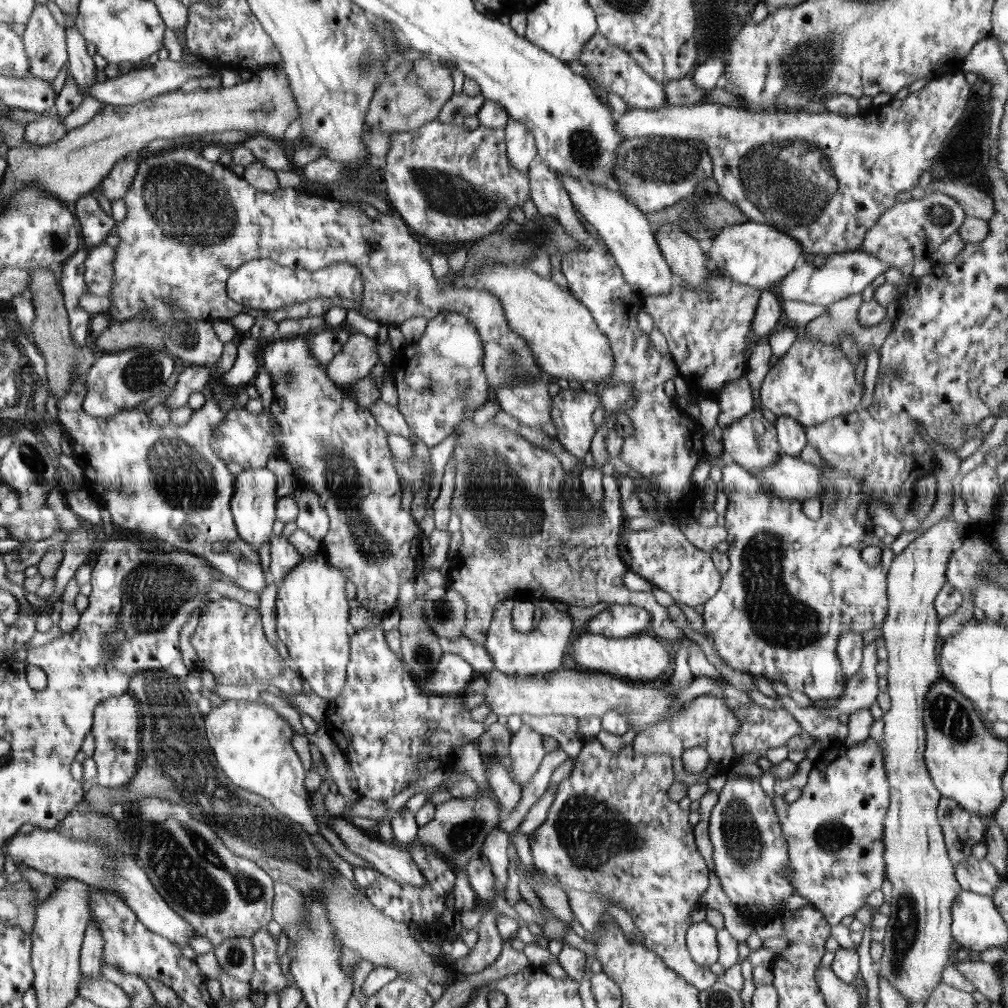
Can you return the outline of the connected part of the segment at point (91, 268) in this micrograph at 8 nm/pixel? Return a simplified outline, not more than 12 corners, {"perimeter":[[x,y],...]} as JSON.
{"perimeter":[[115,248],[88,249],[84,279],[91,292],[112,290]]}

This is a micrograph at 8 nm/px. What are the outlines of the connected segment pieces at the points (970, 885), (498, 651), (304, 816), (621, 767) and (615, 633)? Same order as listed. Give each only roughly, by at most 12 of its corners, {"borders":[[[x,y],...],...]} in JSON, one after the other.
{"borders":[[[986,858],[955,865],[961,890],[990,897],[1004,882]],[[514,601],[492,614],[486,652],[508,676],[542,676],[567,661],[573,618],[553,601],[528,634],[512,624]],[[262,699],[207,716],[220,768],[310,834],[294,728]],[[584,741],[532,880],[632,916],[699,991],[708,891],[672,757]],[[615,603],[588,621],[606,638],[652,634],[640,606]]]}

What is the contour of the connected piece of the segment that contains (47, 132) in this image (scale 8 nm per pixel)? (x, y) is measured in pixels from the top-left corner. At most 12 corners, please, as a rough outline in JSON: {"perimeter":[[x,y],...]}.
{"perimeter":[[42,114],[28,123],[24,140],[40,146],[66,136],[58,114]]}

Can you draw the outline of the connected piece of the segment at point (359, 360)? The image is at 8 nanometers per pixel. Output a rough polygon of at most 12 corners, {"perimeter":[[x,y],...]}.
{"perimeter":[[350,334],[326,365],[328,378],[346,386],[369,376],[376,341]]}

